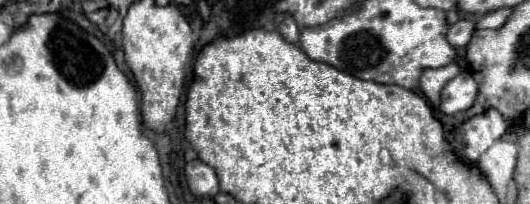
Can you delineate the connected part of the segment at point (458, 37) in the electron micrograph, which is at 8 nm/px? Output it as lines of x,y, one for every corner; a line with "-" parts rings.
458,20
458,22
452,24
450,30
448,30
448,42
450,42
454,48
460,48
460,46
464,48
464,46
470,42
474,30
476,30
476,24
474,24
472,20

